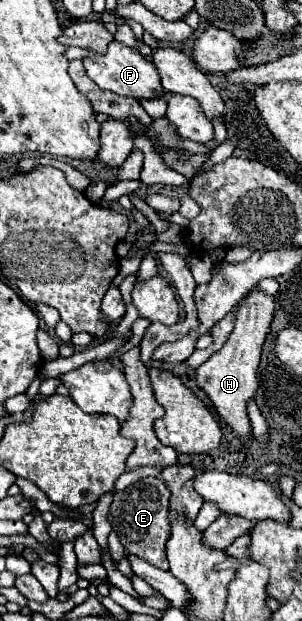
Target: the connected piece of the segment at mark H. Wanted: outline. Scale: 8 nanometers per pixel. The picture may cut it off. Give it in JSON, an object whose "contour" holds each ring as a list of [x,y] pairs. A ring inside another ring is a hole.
{"contour":[[[252,290],[238,306],[236,306],[236,320],[234,320],[234,330],[230,332],[230,338],[226,340],[224,348],[218,350],[196,370],[196,380],[198,386],[210,396],[214,402],[216,412],[232,430],[244,440],[248,440],[250,434],[250,422],[246,414],[246,404],[250,398],[254,398],[256,388],[258,388],[258,378],[256,378],[256,368],[260,362],[262,346],[264,340],[270,332],[270,324],[274,318],[274,296],[262,292],[262,290]]]}

